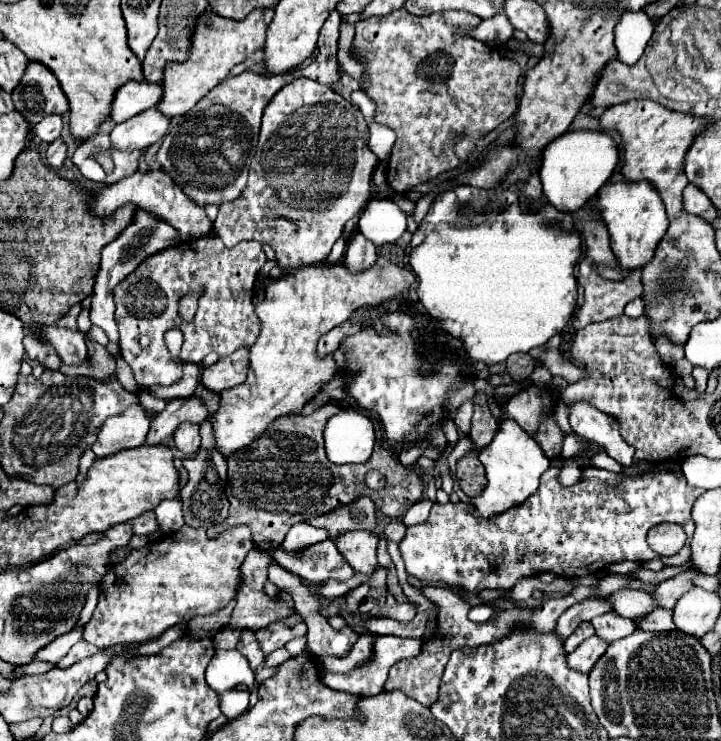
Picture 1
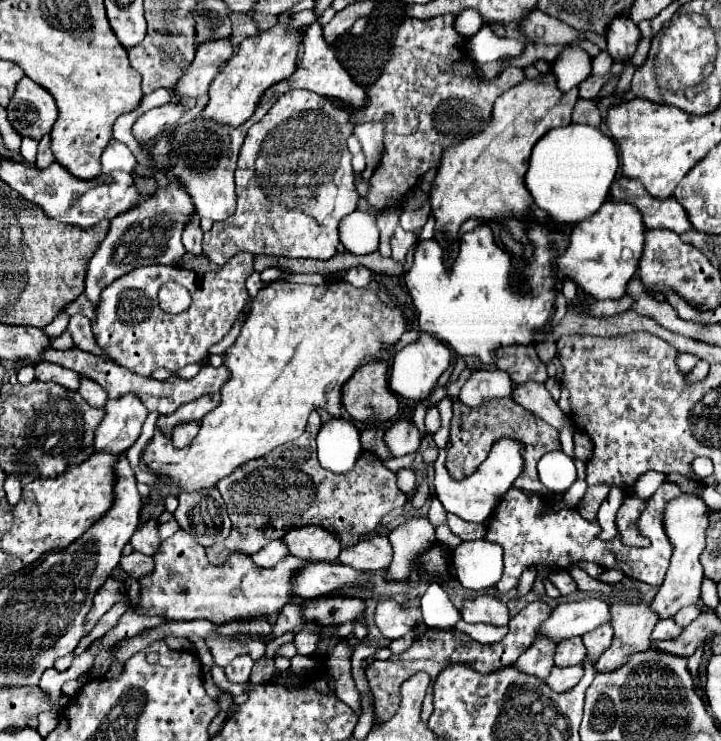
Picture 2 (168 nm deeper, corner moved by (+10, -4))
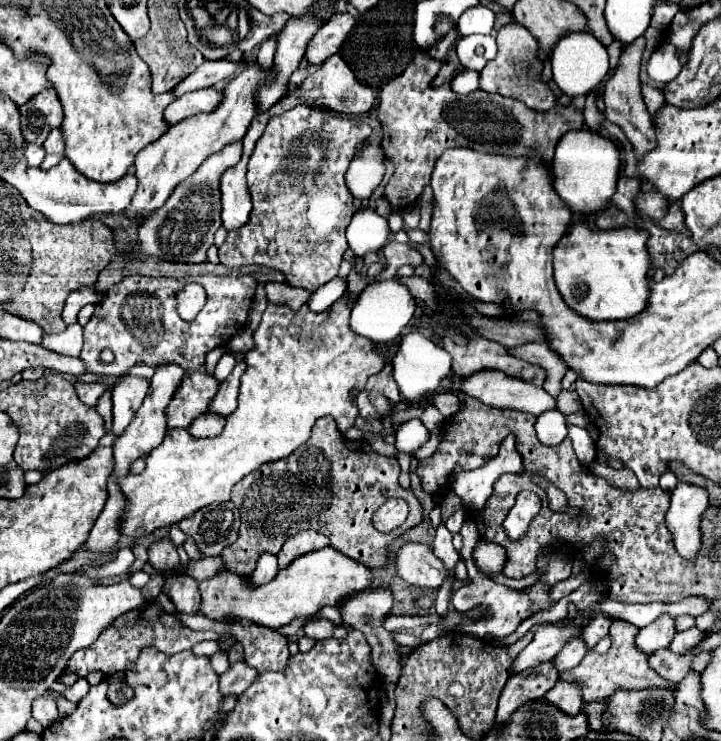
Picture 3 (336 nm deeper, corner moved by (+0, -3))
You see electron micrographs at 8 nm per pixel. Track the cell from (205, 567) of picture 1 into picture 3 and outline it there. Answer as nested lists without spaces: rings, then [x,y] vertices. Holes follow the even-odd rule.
[[[328,546],[292,560],[262,586],[254,586],[248,576],[220,570],[212,578],[202,580],[202,614],[216,620],[248,620],[278,630],[298,616],[314,616],[322,606],[336,606],[336,602],[342,602],[348,594],[370,588],[370,582],[372,574],[364,564]]]

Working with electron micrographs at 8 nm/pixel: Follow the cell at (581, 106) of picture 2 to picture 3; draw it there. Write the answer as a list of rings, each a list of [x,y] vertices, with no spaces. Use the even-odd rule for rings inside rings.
[[[590,92],[588,96],[586,96],[586,108],[584,108],[584,122],[586,122],[586,126],[592,130],[596,130],[598,126],[602,126],[602,122],[606,120],[606,116],[596,108],[596,100],[598,100],[598,96],[596,96],[596,92]]]

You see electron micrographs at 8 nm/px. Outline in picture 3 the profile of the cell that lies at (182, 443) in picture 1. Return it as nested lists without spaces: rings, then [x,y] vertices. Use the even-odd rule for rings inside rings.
[[[204,412],[204,414],[200,414],[192,422],[192,426],[188,428],[188,432],[194,438],[204,438],[204,436],[216,436],[216,434],[220,434],[222,428],[224,428],[224,418],[222,416],[212,414],[212,412]]]

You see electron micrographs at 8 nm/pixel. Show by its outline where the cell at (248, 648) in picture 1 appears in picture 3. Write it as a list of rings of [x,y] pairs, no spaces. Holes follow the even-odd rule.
[[[236,662],[230,664],[230,668],[220,676],[220,690],[224,690],[224,694],[242,694],[248,686],[252,686],[258,678],[258,672],[248,666],[246,662]]]

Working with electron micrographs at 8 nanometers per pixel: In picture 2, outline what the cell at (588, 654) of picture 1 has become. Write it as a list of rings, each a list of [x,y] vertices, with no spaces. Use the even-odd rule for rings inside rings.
[[[574,665],[574,667],[552,667],[552,673],[548,675],[546,679],[546,685],[552,689],[552,691],[558,691],[558,693],[566,693],[570,691],[572,687],[578,685],[578,681],[582,679],[584,675],[584,669],[582,665]]]

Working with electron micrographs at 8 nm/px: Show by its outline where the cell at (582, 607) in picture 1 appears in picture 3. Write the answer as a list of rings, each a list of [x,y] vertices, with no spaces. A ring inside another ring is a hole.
[[[542,662],[534,668],[528,668],[520,674],[512,674],[512,678],[508,678],[498,702],[496,722],[504,722],[510,710],[516,710],[520,702],[528,698],[542,698],[558,682],[558,668],[552,664],[554,662]]]

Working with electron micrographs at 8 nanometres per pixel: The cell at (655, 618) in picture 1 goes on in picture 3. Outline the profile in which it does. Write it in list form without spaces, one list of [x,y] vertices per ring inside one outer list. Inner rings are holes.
[[[696,626],[694,628],[688,628],[684,632],[676,632],[672,642],[670,642],[670,650],[676,652],[676,654],[684,654],[688,650],[692,650],[694,646],[698,646],[704,638],[704,632],[698,630]]]

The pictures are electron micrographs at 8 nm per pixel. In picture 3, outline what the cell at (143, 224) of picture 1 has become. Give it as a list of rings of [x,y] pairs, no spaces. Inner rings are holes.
[[[242,142],[224,146],[224,150],[208,156],[200,168],[180,182],[162,208],[144,218],[144,224],[138,228],[138,242],[130,252],[124,252],[124,258],[130,262],[140,262],[142,258],[160,258],[170,262],[206,262],[206,250],[214,242],[214,232],[220,228],[220,190],[218,178],[228,168],[240,160]]]

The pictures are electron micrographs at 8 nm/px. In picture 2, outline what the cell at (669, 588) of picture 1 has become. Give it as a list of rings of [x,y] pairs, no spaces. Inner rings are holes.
[[[612,603],[610,625],[614,629],[612,645],[600,655],[594,669],[600,673],[616,671],[626,665],[630,655],[650,649],[650,633],[658,615],[646,603]]]

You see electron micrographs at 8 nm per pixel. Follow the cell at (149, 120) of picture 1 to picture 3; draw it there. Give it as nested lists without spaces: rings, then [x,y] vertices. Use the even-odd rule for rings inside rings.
[[[204,88],[204,90],[196,90],[196,92],[188,92],[180,98],[176,98],[164,112],[166,124],[174,126],[178,122],[182,122],[184,118],[196,116],[200,112],[212,112],[214,106],[220,102],[220,90],[216,88]]]

